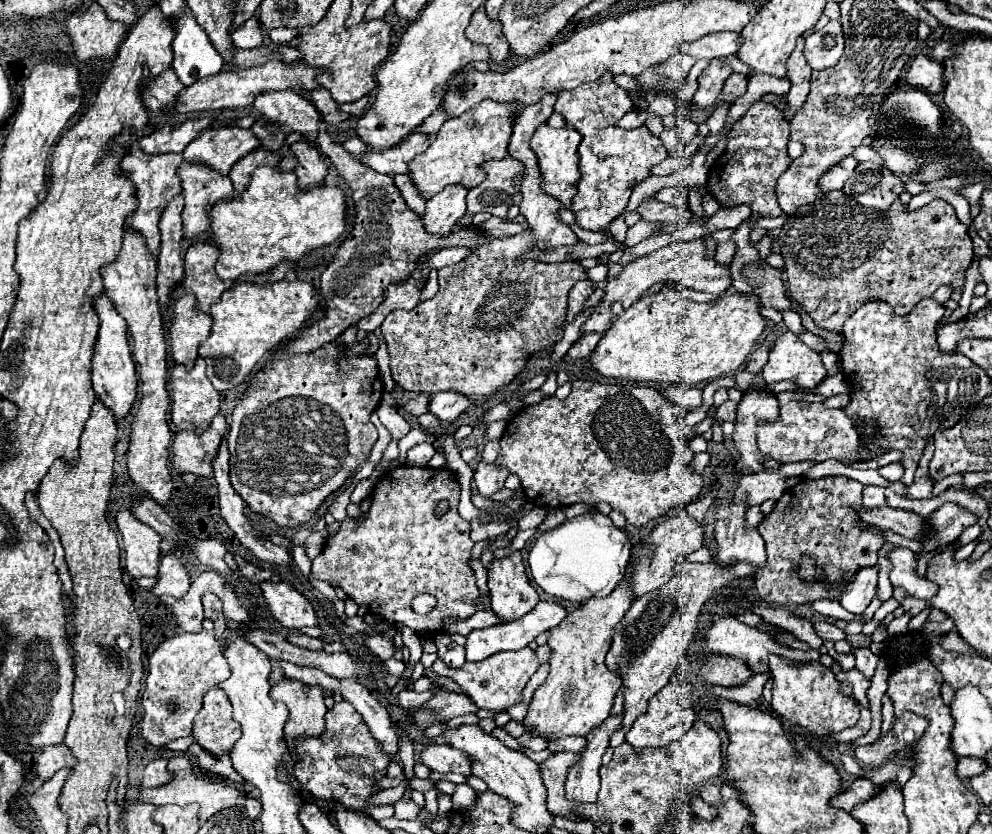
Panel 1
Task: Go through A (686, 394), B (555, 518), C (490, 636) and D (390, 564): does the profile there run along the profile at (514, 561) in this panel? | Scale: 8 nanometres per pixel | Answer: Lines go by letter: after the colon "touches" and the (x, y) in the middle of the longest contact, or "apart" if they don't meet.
A: apart
B: apart
C: touches (522, 615)
D: touches (490, 601)

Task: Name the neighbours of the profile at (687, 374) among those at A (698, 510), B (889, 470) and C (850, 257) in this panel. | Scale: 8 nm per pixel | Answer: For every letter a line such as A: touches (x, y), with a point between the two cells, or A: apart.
A: apart
B: apart
C: apart

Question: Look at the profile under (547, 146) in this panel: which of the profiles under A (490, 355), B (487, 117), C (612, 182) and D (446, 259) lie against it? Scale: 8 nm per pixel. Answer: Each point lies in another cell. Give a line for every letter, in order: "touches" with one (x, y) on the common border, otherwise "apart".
A: touches (539, 168)
B: apart
C: touches (578, 160)
D: apart

